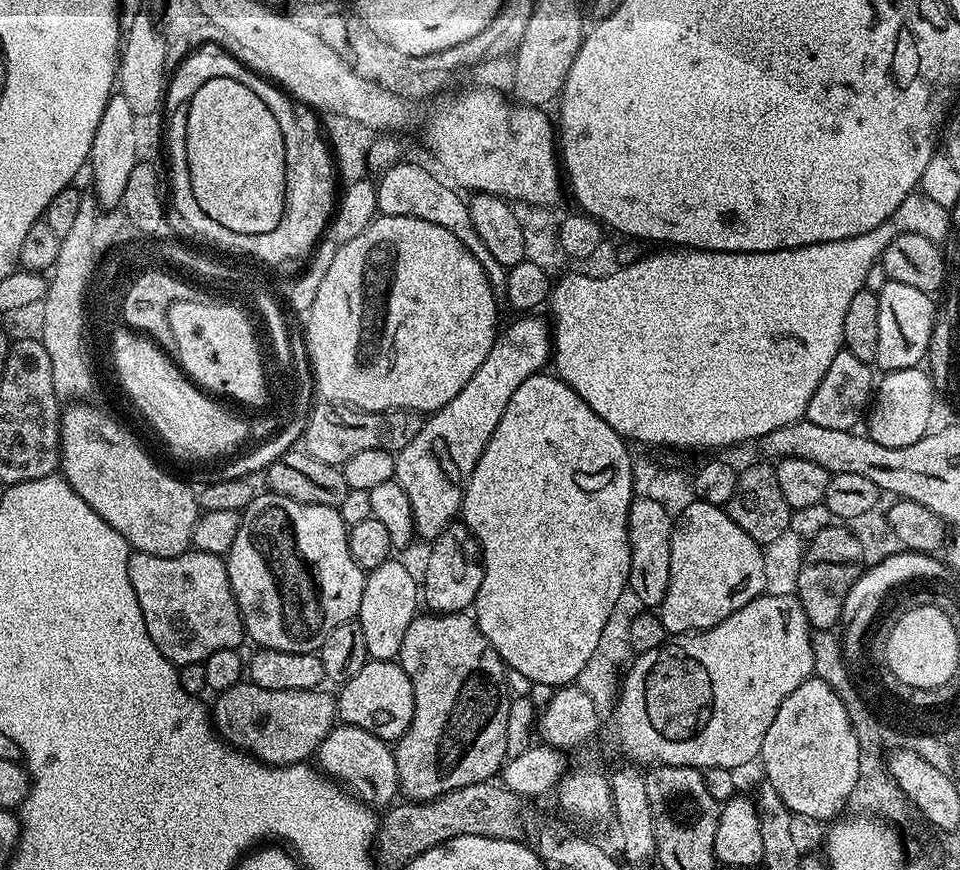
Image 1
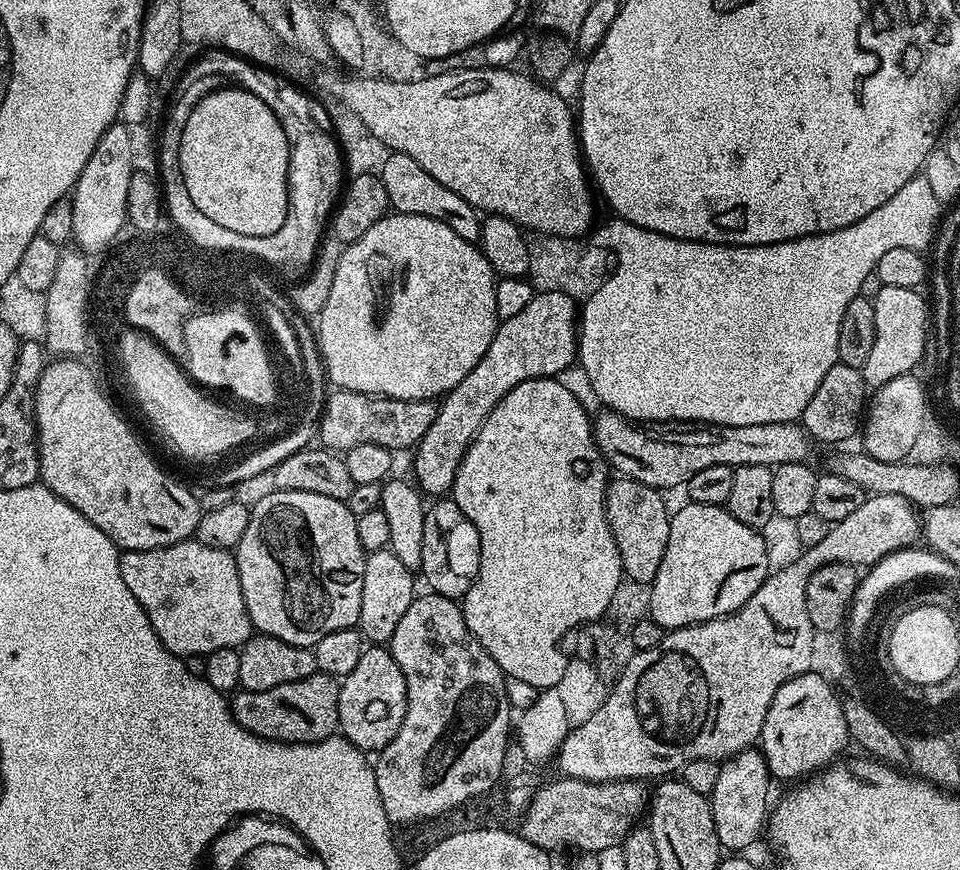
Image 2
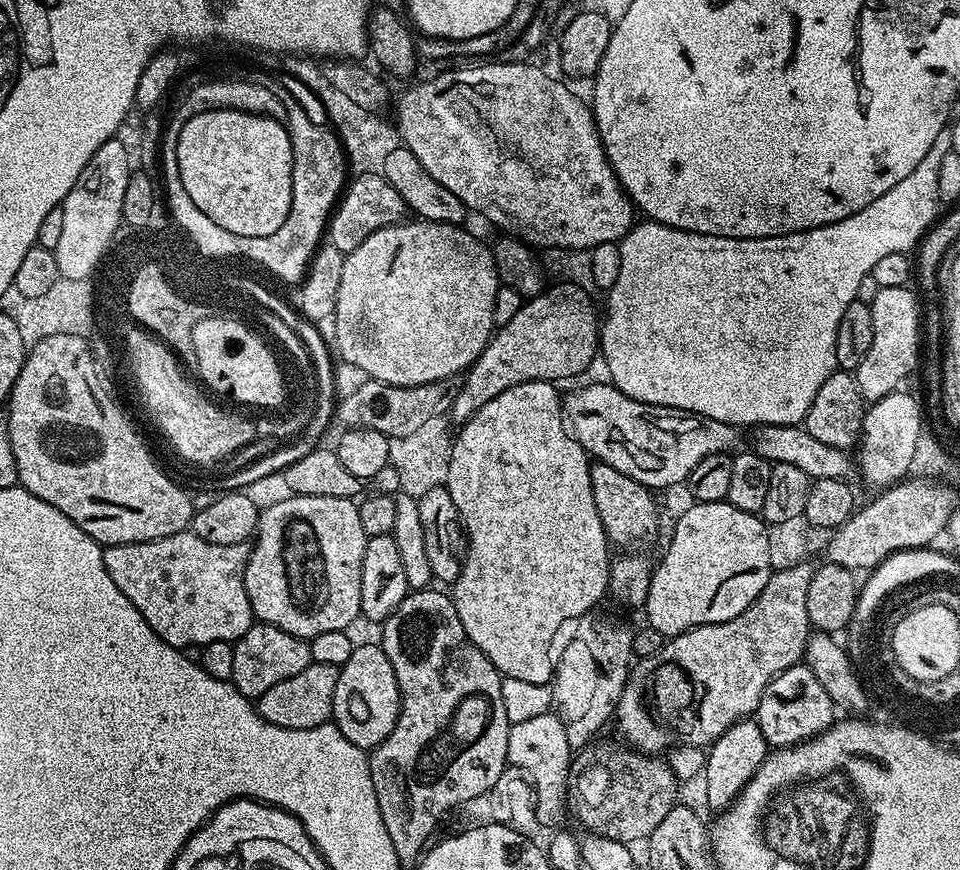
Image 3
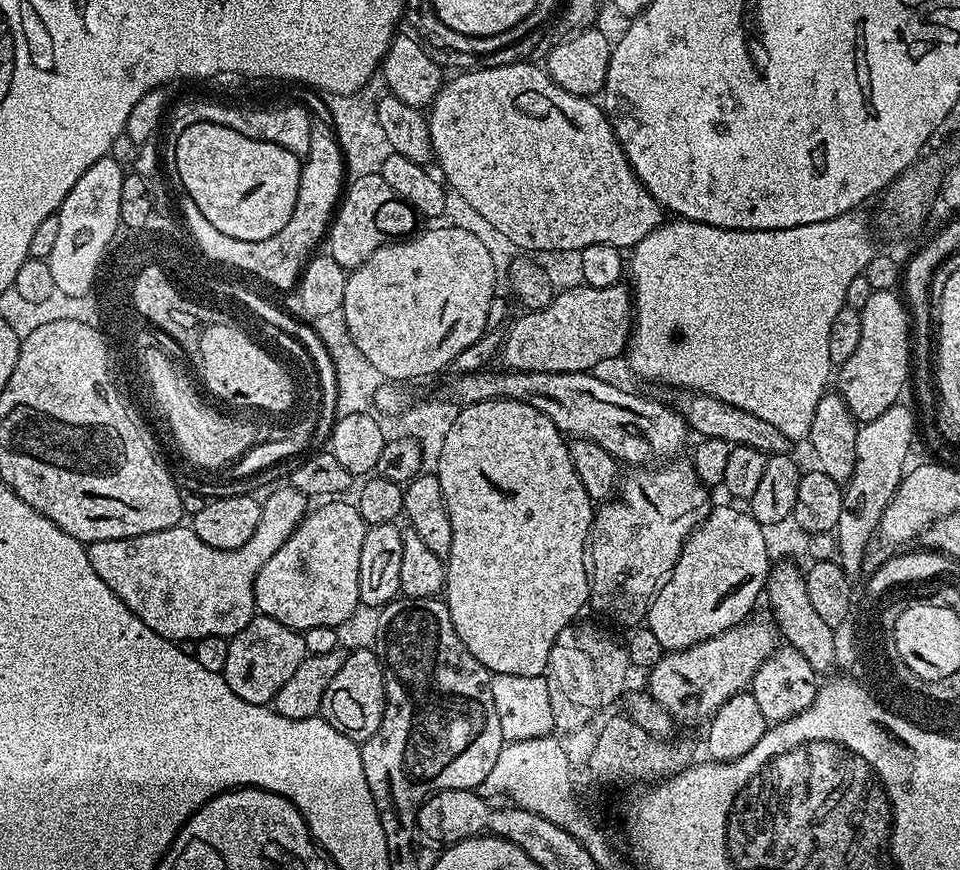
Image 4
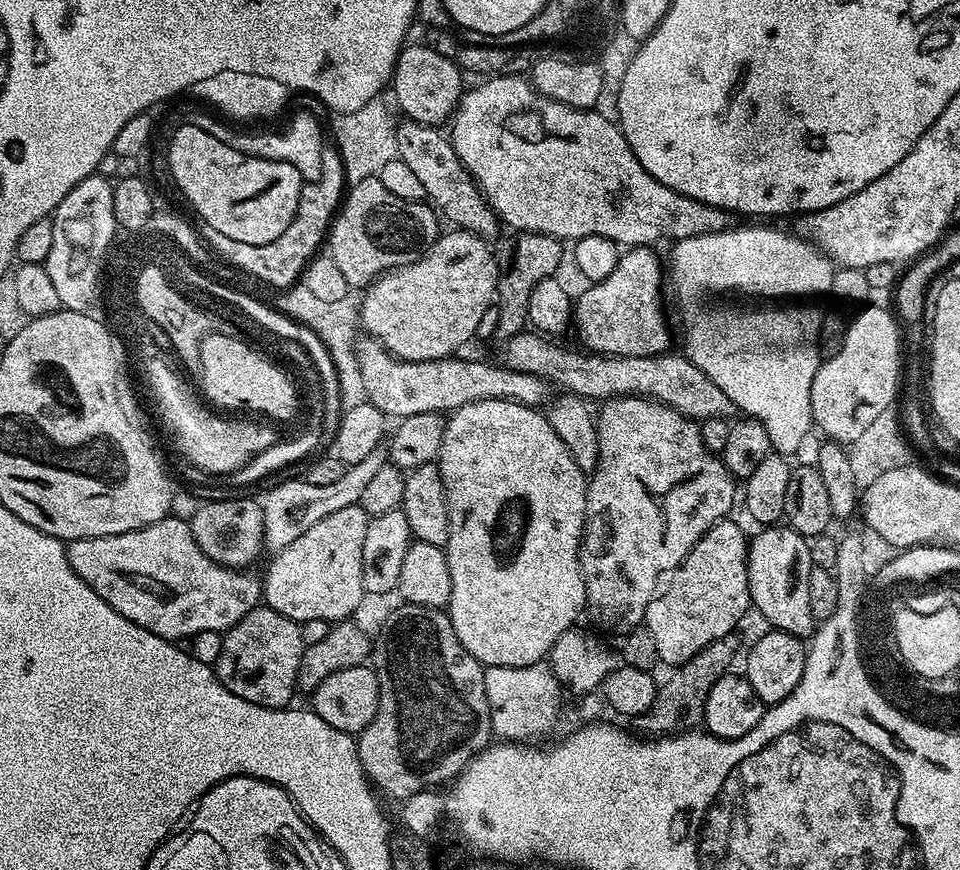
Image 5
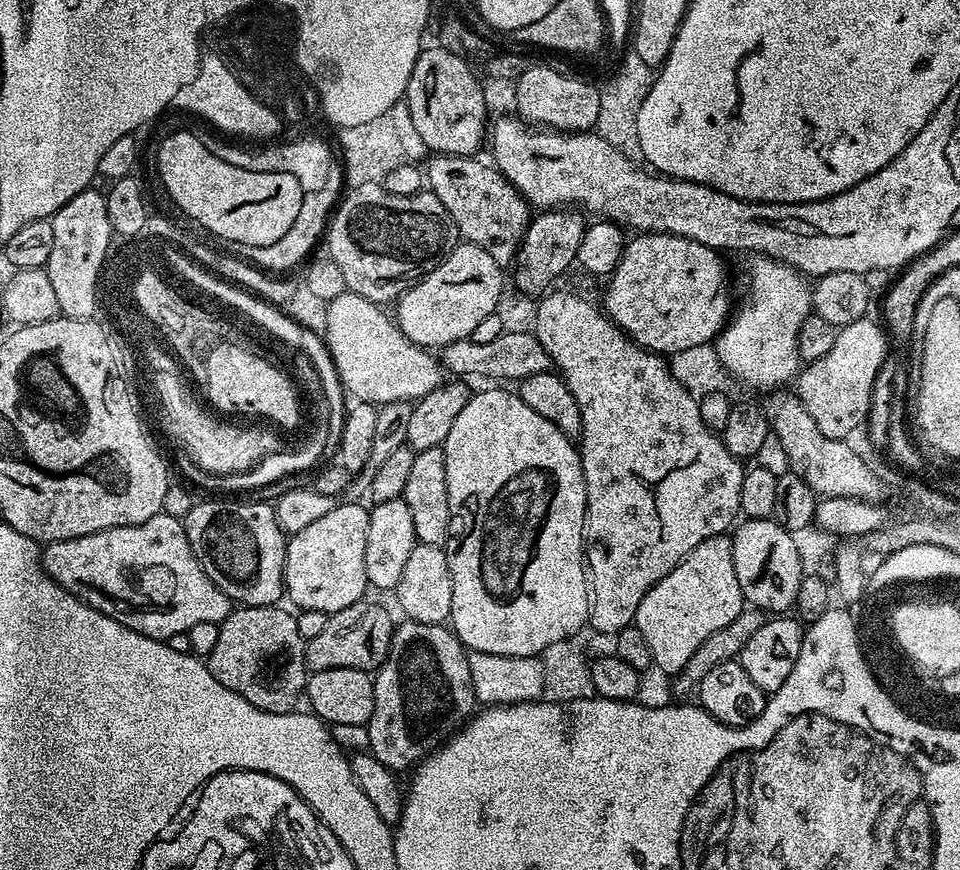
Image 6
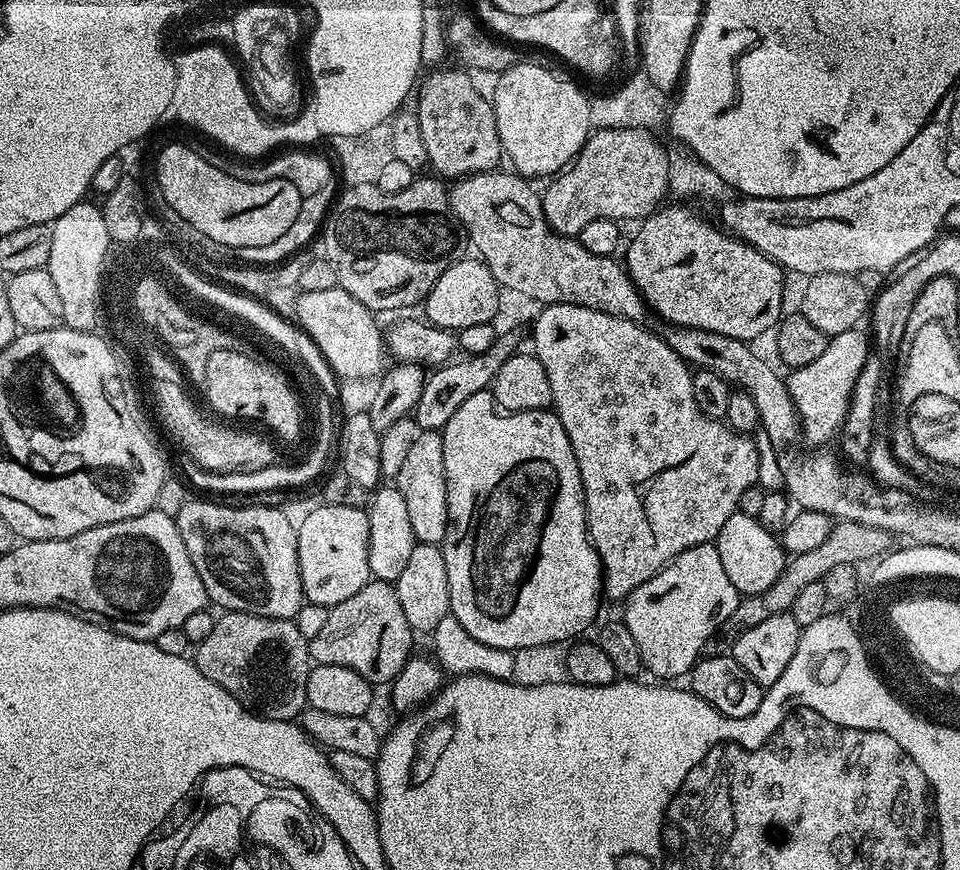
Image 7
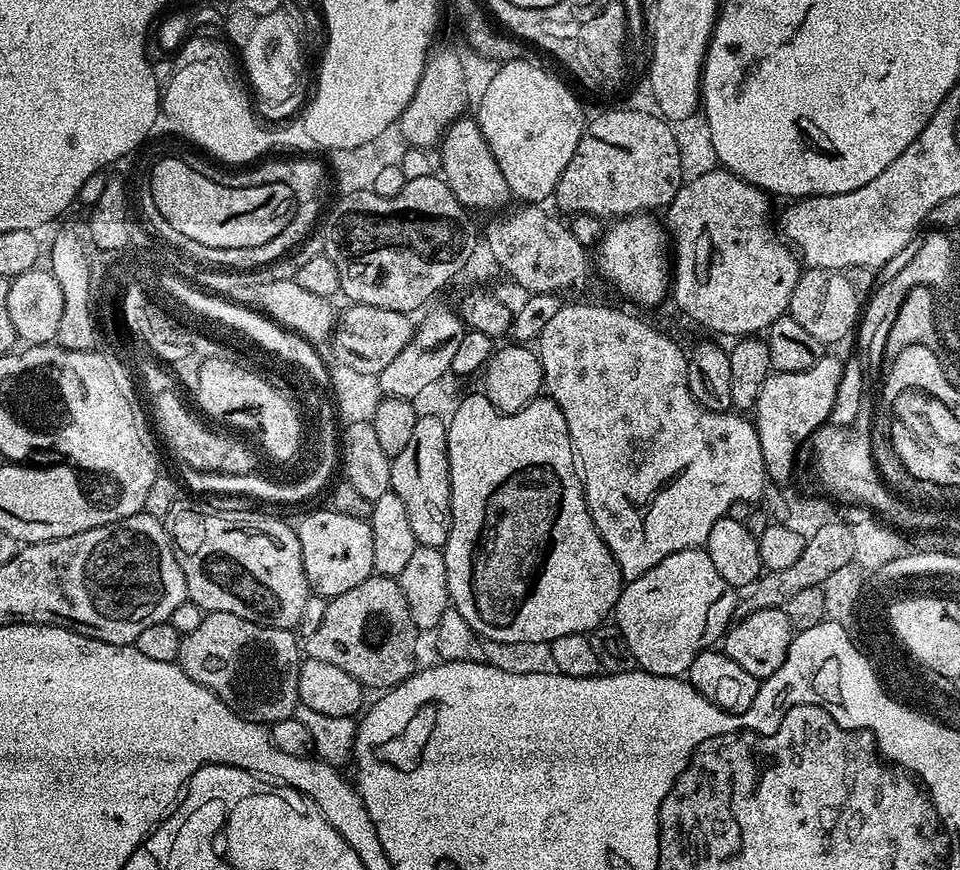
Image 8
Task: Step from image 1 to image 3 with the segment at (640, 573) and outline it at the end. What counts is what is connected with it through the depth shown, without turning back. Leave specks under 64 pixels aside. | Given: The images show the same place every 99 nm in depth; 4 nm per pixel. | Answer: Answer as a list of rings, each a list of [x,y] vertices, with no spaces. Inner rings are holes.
[[[599,462],[592,464],[592,469],[590,470],[590,490],[594,494],[594,506],[598,510],[598,518],[602,518],[602,526],[604,527],[605,534],[608,535],[609,541],[613,545],[616,544],[620,548],[620,550],[632,550],[635,548],[632,548],[635,546],[635,544],[640,544],[643,542],[643,540],[648,540],[651,538],[652,535],[656,532],[656,502],[658,506],[658,500],[655,500],[653,489],[647,488],[642,482],[634,482],[634,478],[626,478],[626,474],[621,474],[619,470],[614,470],[614,466],[606,466],[605,464],[601,464]]]

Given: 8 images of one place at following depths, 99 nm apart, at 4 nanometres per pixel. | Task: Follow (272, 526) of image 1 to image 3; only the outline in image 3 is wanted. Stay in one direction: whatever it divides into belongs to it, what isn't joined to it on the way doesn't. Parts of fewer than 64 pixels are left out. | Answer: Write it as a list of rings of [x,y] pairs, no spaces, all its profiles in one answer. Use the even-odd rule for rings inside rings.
[[[291,494],[285,497],[285,500],[274,501],[268,509],[265,507],[256,524],[244,575],[252,615],[261,624],[278,626],[278,630],[286,630],[286,634],[294,634],[307,641],[329,630],[351,629],[351,624],[361,619],[362,558],[368,541],[368,535],[362,530],[362,521],[358,518],[358,507],[346,498]]]

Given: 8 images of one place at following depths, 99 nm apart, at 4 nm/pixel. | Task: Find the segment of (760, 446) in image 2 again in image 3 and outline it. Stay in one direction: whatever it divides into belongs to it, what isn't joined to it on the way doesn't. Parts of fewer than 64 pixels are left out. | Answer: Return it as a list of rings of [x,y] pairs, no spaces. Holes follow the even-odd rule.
[[[611,382],[604,384],[588,384],[585,388],[576,388],[562,400],[564,419],[572,433],[572,437],[582,445],[593,461],[614,466],[626,478],[634,478],[634,482],[642,482],[647,488],[665,490],[675,484],[683,484],[688,479],[690,470],[702,462],[710,454],[726,452],[735,453],[741,447],[741,429],[734,424],[721,420],[711,420],[709,416],[683,412],[677,408],[650,406],[622,394]]]

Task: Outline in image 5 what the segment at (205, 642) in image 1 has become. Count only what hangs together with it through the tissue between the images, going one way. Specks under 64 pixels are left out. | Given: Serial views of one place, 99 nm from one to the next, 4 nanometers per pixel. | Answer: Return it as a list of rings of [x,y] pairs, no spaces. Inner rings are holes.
[[[381,446],[370,450],[370,455],[362,458],[362,462],[345,467],[342,478],[338,478],[327,486],[314,486],[314,482],[297,478],[273,483],[272,487],[263,493],[264,500],[260,509],[264,515],[264,548],[275,554],[286,550],[290,542],[294,542],[310,526],[322,522],[322,518],[335,514],[338,510],[346,510],[346,506],[360,503],[365,486],[374,479],[377,470],[382,470],[384,464],[389,463],[387,447]],[[171,514],[150,526],[130,530],[126,534],[73,540],[67,545],[67,550],[74,574],[78,574],[78,578],[82,578],[82,582],[86,582],[86,586],[98,594],[98,598],[118,610],[122,618],[150,630],[150,634],[158,634],[163,640],[174,641],[202,630],[223,634],[246,618],[246,614],[250,614],[250,610],[254,610],[262,600],[262,580],[259,575],[251,576],[251,571],[212,563],[198,542],[194,542],[191,523]]]

